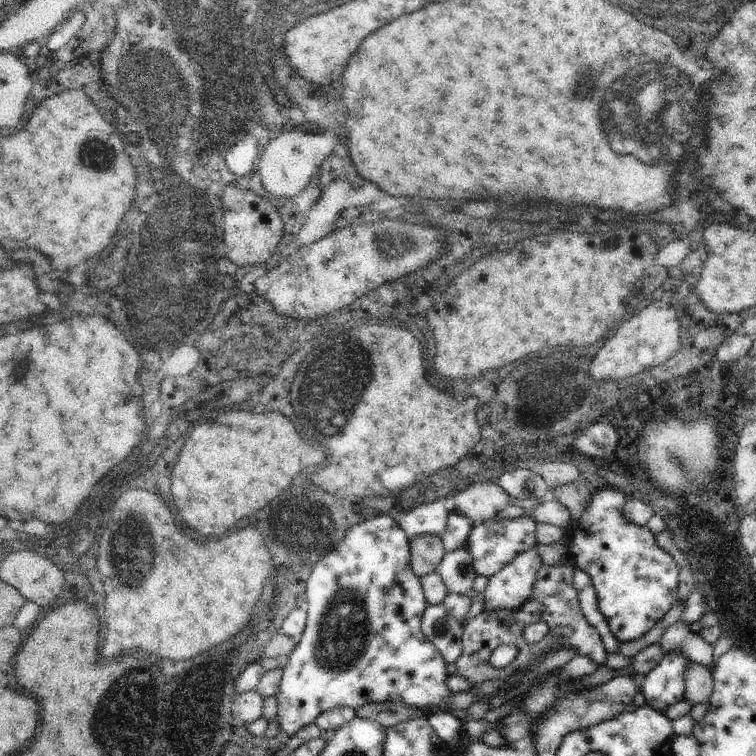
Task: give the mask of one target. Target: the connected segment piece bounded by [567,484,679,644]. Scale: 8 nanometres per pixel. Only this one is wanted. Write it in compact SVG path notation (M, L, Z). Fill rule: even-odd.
M603 484L597 486L597 492L593 494L589 508L583 512L579 522L569 524L571 546L567 548L571 564L591 576L593 588L597 594L597 610L603 614L605 622L609 624L611 634L619 640L619 644L643 638L653 628L653 624L657 624L679 600L679 594L677 594L679 568L675 560L657 546L655 534L651 534L645 526L641 528L637 524L631 524L627 518L623 518L621 508L627 500L629 498L623 496L619 490L613 492L611 488L605 488Z

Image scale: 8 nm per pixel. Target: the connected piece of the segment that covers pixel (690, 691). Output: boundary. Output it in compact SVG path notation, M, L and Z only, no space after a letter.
M687 664L685 670L685 702L689 702L691 706L703 704L711 698L713 692L713 672L709 672L707 666L703 664Z

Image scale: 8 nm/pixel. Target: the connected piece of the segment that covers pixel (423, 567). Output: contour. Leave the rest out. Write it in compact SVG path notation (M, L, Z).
M419 536L409 542L409 554L411 554L409 568L413 570L415 576L423 578L437 570L447 550L439 536Z

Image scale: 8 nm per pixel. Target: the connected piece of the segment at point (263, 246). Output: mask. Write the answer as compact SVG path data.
M233 184L223 188L223 244L225 244L225 256L237 264L239 268L243 266L259 266L265 264L273 254L275 248L279 246L283 222L279 210L275 210L269 200L255 196L253 192L243 192L237 190Z

